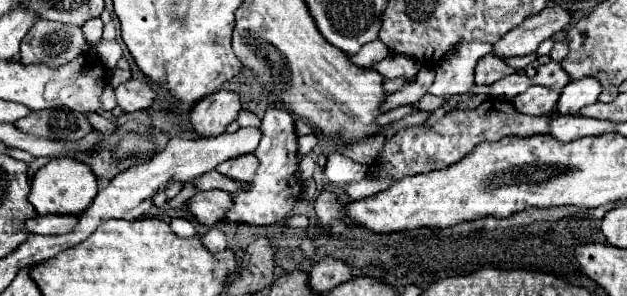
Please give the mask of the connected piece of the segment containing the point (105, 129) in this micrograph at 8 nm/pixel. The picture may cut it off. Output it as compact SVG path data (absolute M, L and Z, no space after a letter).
M97 113L83 115L90 121L92 127L95 130L100 131L100 133L114 133L114 131L118 129L118 123L116 123L116 121L110 121L110 119L106 119L106 117Z

